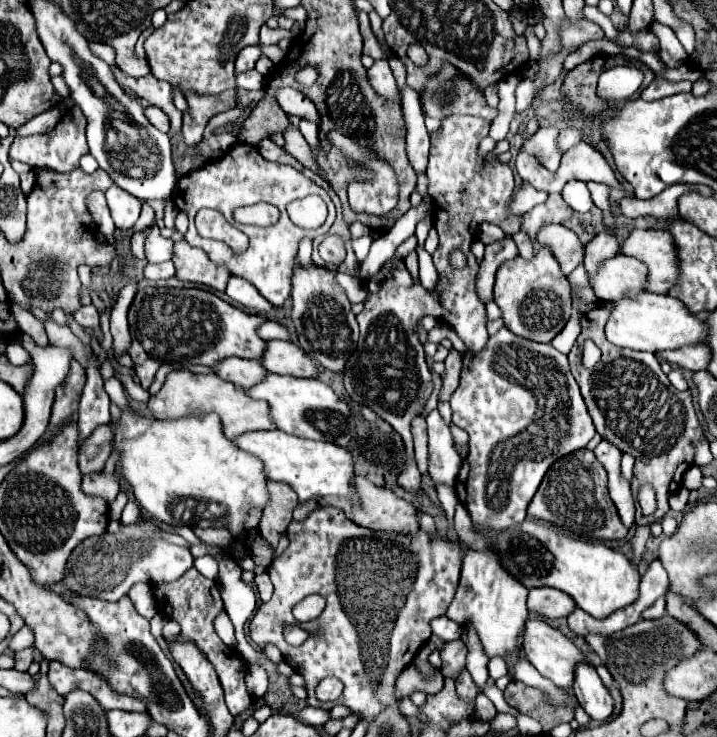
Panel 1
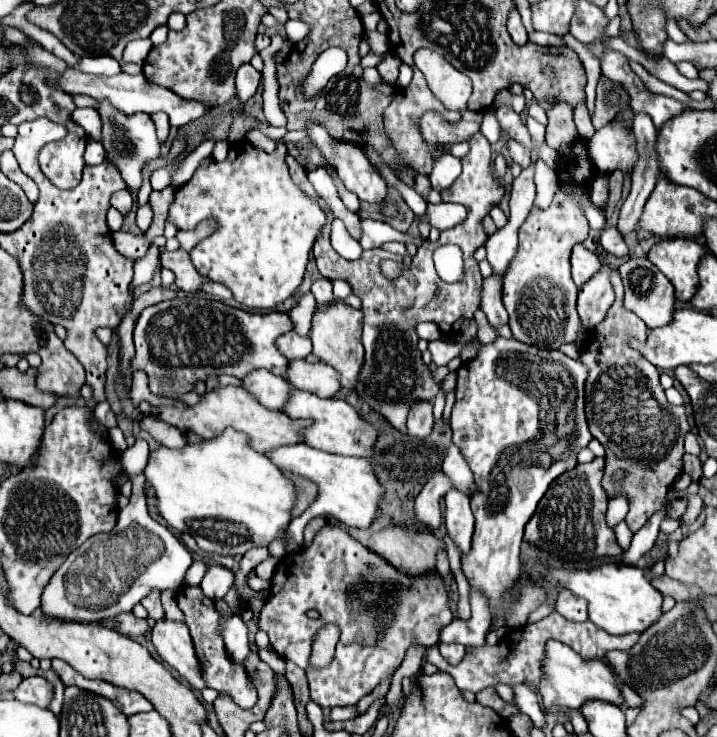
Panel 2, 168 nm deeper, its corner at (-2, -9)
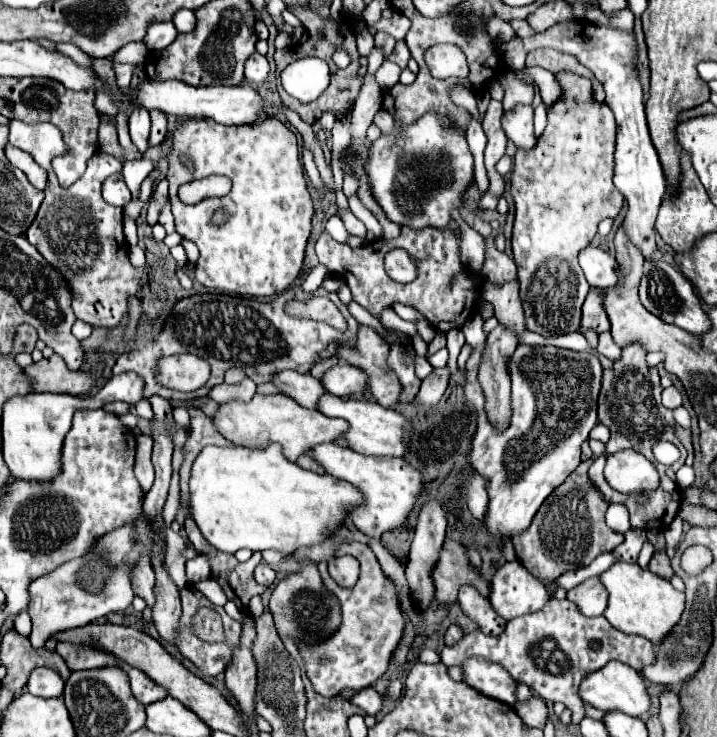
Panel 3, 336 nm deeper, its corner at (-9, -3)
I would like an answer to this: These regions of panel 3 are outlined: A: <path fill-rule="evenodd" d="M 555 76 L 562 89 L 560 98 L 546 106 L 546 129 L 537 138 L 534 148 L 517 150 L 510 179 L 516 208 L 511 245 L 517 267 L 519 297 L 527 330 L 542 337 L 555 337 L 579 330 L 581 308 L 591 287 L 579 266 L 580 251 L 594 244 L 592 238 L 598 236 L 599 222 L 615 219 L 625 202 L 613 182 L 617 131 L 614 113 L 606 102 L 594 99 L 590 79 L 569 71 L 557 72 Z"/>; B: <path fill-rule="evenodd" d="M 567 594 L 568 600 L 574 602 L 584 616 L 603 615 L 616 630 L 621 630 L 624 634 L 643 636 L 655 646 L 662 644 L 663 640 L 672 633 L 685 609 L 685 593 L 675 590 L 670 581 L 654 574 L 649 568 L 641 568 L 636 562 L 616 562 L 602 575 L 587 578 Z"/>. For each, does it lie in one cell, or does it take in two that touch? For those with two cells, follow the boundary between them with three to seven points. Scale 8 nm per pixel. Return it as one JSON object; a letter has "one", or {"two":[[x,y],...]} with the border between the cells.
{"A":"one","B":{"two":[[601,575],[600,580],[608,596],[603,614]]}}

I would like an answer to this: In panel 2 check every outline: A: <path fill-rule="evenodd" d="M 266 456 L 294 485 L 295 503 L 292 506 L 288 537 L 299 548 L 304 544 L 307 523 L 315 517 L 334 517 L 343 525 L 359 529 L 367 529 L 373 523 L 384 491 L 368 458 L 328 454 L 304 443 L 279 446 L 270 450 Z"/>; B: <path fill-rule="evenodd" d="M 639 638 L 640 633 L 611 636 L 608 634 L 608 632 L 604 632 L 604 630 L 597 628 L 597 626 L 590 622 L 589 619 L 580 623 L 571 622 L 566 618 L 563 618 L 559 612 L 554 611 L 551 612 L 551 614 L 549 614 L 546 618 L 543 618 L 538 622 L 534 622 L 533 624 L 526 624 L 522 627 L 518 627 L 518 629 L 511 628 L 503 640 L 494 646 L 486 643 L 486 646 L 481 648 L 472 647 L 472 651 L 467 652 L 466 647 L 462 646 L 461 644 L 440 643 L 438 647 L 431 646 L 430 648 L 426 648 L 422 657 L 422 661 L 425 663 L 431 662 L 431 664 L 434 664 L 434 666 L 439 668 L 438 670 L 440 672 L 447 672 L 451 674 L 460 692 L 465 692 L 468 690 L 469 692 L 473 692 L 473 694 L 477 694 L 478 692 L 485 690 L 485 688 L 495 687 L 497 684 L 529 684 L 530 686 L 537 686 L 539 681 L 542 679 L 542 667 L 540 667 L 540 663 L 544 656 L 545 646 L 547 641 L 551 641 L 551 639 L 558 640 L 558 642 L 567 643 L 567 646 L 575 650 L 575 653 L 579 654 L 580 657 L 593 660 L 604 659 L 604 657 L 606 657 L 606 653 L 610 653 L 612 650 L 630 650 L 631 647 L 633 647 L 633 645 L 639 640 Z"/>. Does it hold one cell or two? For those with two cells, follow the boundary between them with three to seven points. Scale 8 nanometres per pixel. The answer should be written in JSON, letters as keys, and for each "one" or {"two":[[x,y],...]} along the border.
{"A":{"two":[[285,474],[291,472],[301,475],[316,485],[316,493],[310,504],[292,519]]},"B":{"two":[[438,647],[440,654],[453,665],[463,657],[466,651]]}}

